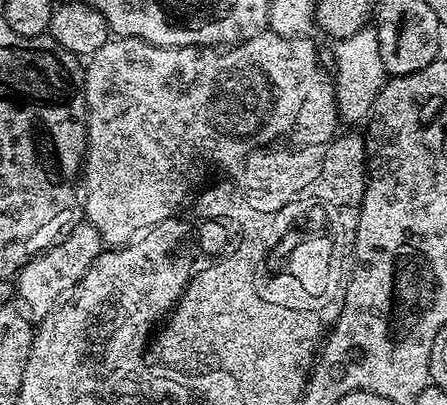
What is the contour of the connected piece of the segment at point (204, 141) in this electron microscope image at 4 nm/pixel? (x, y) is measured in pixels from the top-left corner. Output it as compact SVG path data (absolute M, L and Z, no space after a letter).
M264 31L255 38L244 40L241 44L229 47L221 46L187 46L186 48L168 48L148 44L146 40L138 40L135 36L110 38L105 41L95 55L88 57L85 70L85 109L87 116L87 143L85 146L85 162L83 165L83 204L85 200L84 219L95 230L99 230L102 241L109 246L132 244L138 237L149 231L159 222L174 219L178 215L177 207L189 196L189 191L197 183L208 177L212 165L232 166L235 162L243 162L254 155L256 148L268 149L276 145L284 136L294 132L301 142L308 144L327 143L338 135L339 113L335 100L335 80L325 69L317 48L312 39L300 36L280 36L271 31Z

